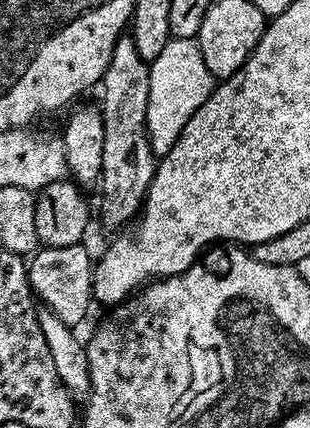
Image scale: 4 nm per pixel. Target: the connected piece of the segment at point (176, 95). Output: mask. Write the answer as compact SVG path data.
M169 38L166 48L150 63L150 100L146 120L148 121L148 139L152 152L163 156L178 144L178 136L182 136L182 128L186 128L186 120L206 104L212 95L214 79L206 68L206 60L202 60L199 41L190 38Z

